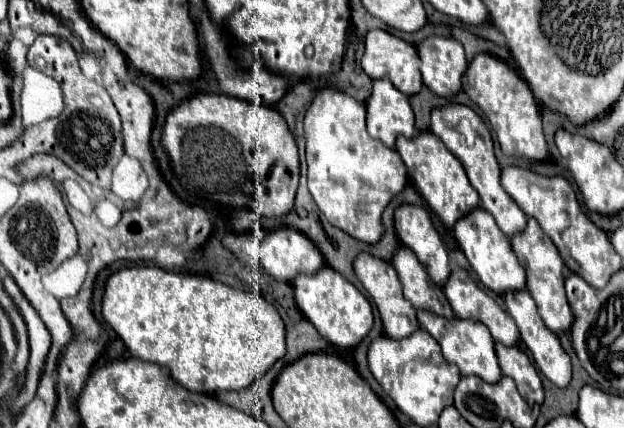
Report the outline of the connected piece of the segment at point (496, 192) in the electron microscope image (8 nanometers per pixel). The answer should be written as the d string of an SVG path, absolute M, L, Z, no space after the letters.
M447 105L447 107L435 109L431 113L431 131L463 163L471 185L477 189L477 193L481 197L481 207L493 215L499 229L507 237L513 237L513 235L521 233L527 227L527 215L515 205L515 201L501 187L501 181L499 181L501 179L501 169L499 169L495 153L493 153L493 141L491 141L489 129L481 121L481 117L465 105Z

